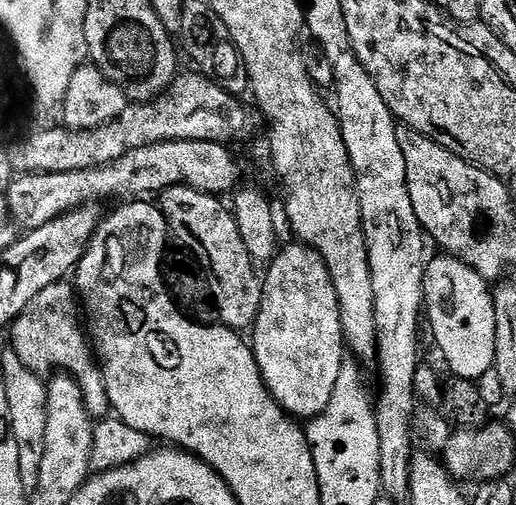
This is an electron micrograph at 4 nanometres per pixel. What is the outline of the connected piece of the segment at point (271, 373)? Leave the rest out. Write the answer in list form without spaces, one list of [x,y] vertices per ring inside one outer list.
[[[292,242],[289,248],[281,247],[267,268],[268,273],[262,276],[260,309],[250,329],[250,347],[256,356],[264,384],[280,407],[293,418],[311,418],[326,410],[326,402],[330,402],[334,382],[338,380],[338,370],[346,359],[338,294],[324,259],[303,242]]]

